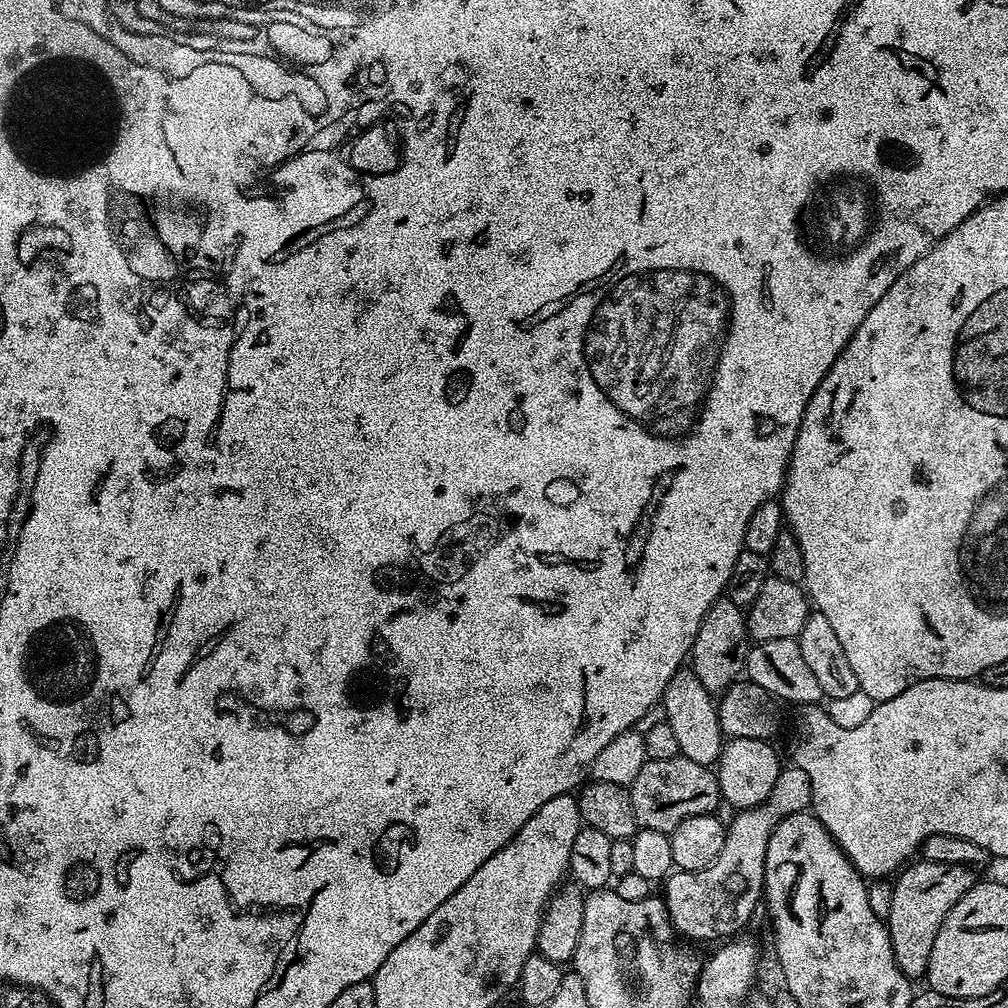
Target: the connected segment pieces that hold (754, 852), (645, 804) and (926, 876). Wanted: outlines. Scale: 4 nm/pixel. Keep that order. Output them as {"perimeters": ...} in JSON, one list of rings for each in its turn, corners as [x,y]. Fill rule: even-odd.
{"perimeters":[[[[784,766],[781,767],[778,778],[774,782],[774,790],[759,804],[753,808],[741,808],[735,813],[736,817],[733,818],[732,824],[727,825],[726,831],[724,833],[724,841],[722,842],[722,851],[718,853],[718,858],[714,858],[714,862],[710,862],[710,866],[706,866],[706,870],[694,870],[693,872],[681,872],[679,870],[673,871],[671,875],[663,881],[662,887],[664,887],[664,892],[662,891],[662,899],[668,908],[668,917],[672,923],[672,931],[679,934],[685,941],[696,942],[692,940],[716,940],[715,942],[723,941],[725,938],[735,937],[748,924],[748,919],[756,912],[756,907],[761,907],[762,897],[764,895],[764,867],[766,866],[766,850],[768,849],[768,843],[770,838],[774,834],[774,830],[787,818],[788,816],[793,816],[799,812],[807,812],[812,807],[812,787],[810,786],[810,778],[806,774],[806,770],[795,766]]],[[[685,756],[647,760],[638,770],[638,778],[630,785],[633,812],[640,828],[649,828],[671,834],[686,818],[698,814],[715,813],[722,804],[720,784],[711,767],[690,762]]],[[[923,858],[917,860],[917,864],[910,865],[911,863],[909,863],[895,877],[892,886],[894,902],[890,902],[890,914],[886,921],[890,934],[890,946],[894,950],[894,962],[898,962],[898,970],[902,970],[902,974],[906,974],[913,982],[919,981],[919,976],[920,979],[927,977],[930,946],[934,946],[934,938],[938,938],[938,930],[942,926],[946,914],[950,914],[952,907],[971,890],[973,884],[977,883],[978,880],[978,876],[974,874],[976,872],[967,864],[943,864],[940,861],[930,861]]]]}

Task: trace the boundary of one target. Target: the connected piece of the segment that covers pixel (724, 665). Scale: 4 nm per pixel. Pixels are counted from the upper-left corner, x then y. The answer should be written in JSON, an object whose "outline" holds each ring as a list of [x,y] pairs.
{"outline":[[[721,598],[715,600],[702,622],[692,643],[690,670],[713,694],[723,694],[731,684],[741,679],[746,668],[746,657],[750,647],[745,613],[734,601]]]}

